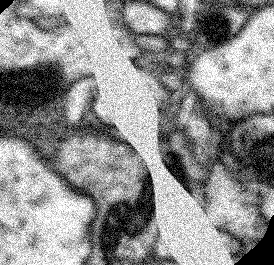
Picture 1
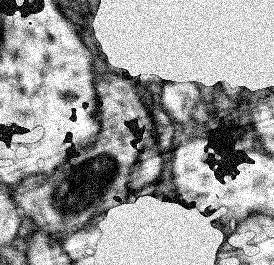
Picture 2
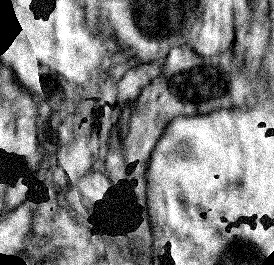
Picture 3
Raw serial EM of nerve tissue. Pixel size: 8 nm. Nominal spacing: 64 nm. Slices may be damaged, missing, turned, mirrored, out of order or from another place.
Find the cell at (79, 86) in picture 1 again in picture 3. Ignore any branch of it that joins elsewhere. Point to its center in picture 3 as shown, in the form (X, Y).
(97, 188)

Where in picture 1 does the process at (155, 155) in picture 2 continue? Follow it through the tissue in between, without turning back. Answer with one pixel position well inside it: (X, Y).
(206, 144)

